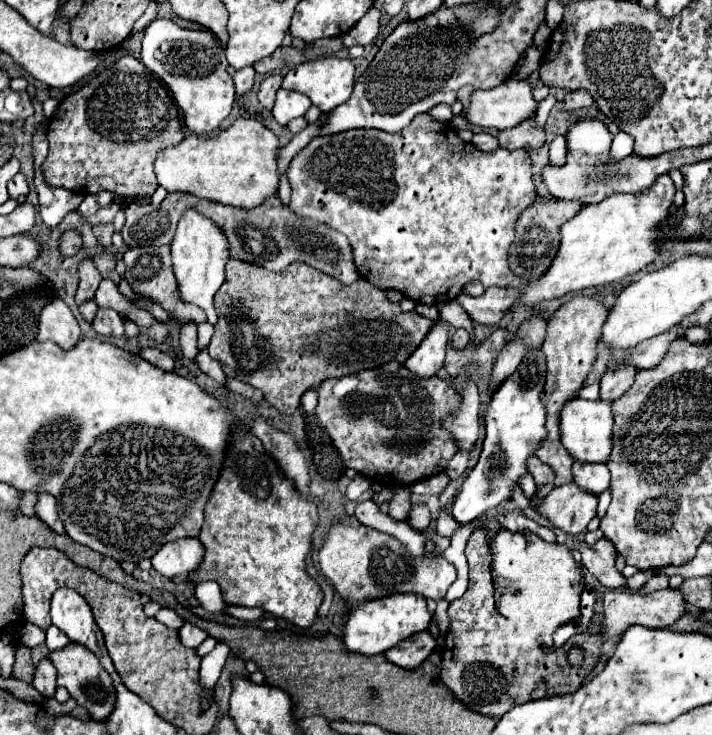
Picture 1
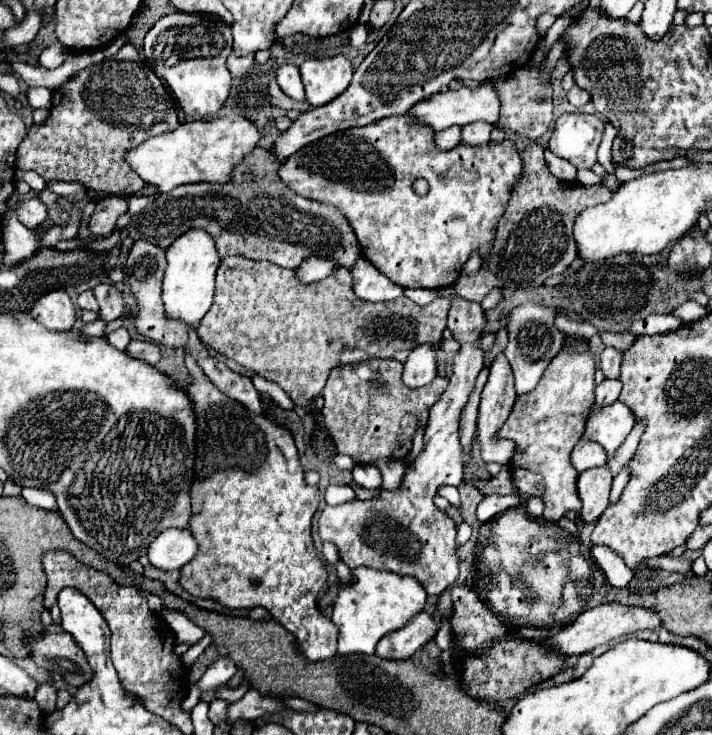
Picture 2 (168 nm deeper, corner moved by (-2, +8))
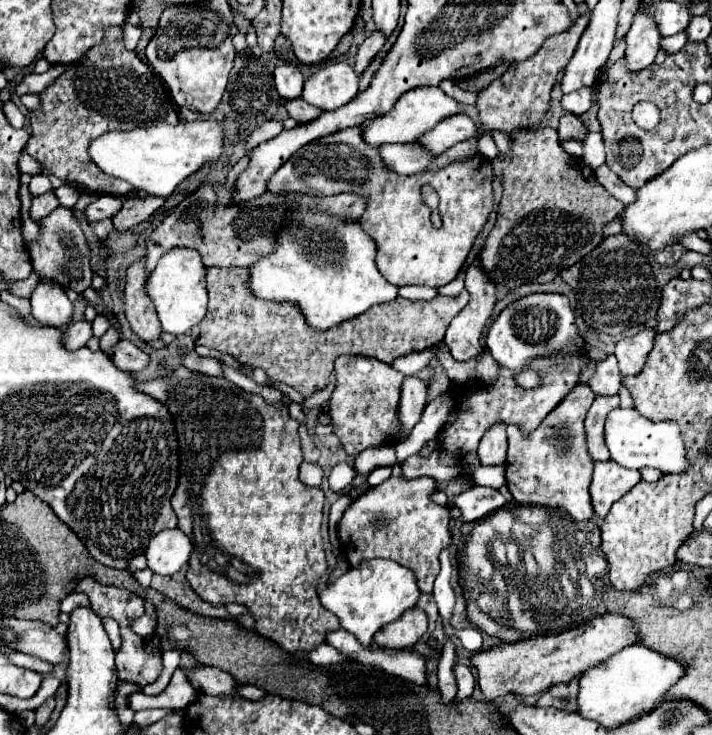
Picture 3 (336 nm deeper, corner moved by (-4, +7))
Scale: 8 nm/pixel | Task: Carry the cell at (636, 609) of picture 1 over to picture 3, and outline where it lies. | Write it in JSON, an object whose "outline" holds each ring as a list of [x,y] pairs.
{"outline":[[[602,614],[586,624],[568,628],[560,634],[534,636],[514,644],[502,644],[492,650],[484,650],[472,656],[472,666],[478,668],[478,684],[486,700],[494,700],[508,692],[512,694],[538,694],[546,688],[568,682],[576,674],[586,672],[596,662],[604,662],[618,650],[630,644],[640,644],[638,626],[622,614]]]}

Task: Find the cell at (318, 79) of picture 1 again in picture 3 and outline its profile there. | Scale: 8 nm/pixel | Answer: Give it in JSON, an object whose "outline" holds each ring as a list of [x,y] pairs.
{"outline":[[[334,62],[322,66],[304,82],[302,98],[320,108],[336,110],[348,104],[358,94],[358,76],[348,62]]]}

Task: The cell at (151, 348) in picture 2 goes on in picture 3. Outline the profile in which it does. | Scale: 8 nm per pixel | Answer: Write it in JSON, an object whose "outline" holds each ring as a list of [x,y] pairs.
{"outline":[[[120,340],[108,352],[108,356],[112,358],[112,362],[120,370],[126,370],[126,372],[132,372],[132,374],[144,370],[148,366],[148,362],[150,362],[150,356],[144,350],[140,350],[138,346],[134,346],[130,340]]]}

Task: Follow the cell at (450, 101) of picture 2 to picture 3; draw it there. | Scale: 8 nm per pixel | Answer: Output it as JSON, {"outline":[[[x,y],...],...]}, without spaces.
{"outline":[[[434,86],[432,88],[414,88],[414,90],[406,92],[388,114],[378,116],[374,120],[366,120],[362,124],[364,140],[374,146],[388,144],[388,142],[414,142],[416,138],[420,138],[420,134],[426,134],[428,130],[432,130],[432,126],[436,126],[436,122],[442,122],[444,118],[448,118],[452,114],[462,114],[462,102],[446,96],[440,88],[434,88]]]}

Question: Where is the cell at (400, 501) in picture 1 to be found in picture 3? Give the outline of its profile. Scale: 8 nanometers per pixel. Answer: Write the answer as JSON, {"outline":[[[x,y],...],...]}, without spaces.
{"outline":[[[386,444],[382,448],[368,448],[354,458],[354,470],[358,474],[370,474],[380,466],[394,466],[394,464],[396,464],[396,454],[392,444]]]}

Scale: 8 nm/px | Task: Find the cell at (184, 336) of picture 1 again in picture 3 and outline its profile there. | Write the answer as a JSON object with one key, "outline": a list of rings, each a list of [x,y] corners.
{"outline":[[[180,366],[178,370],[170,372],[164,378],[152,380],[152,382],[138,382],[136,386],[140,392],[150,394],[152,398],[160,400],[168,406],[170,414],[176,420],[178,430],[178,444],[180,444],[180,480],[178,488],[172,496],[172,508],[178,516],[178,528],[190,538],[194,552],[190,558],[190,568],[186,574],[186,580],[190,582],[192,590],[204,598],[206,602],[212,602],[212,606],[224,606],[224,604],[244,604],[250,608],[252,616],[256,618],[256,630],[264,634],[266,638],[272,638],[278,642],[286,652],[298,654],[298,652],[312,652],[314,646],[320,646],[324,642],[324,634],[328,634],[328,628],[340,628],[338,618],[326,610],[320,604],[316,586],[318,580],[326,574],[326,556],[322,548],[322,536],[320,536],[320,522],[322,522],[322,506],[324,506],[324,492],[320,488],[312,488],[300,482],[298,478],[298,466],[302,464],[302,450],[300,450],[300,438],[298,438],[298,422],[288,416],[288,406],[270,406],[264,402],[262,396],[244,392],[242,388],[230,384],[224,378],[210,378],[196,372],[190,372],[188,368]]]}

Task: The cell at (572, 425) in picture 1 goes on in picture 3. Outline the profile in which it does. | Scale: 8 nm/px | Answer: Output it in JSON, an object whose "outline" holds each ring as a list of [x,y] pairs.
{"outline":[[[616,408],[608,414],[604,426],[606,446],[612,454],[612,460],[620,466],[640,470],[644,466],[658,468],[662,472],[682,472],[688,468],[684,458],[684,442],[680,430],[674,422],[652,422],[638,414],[638,410],[624,410]]]}

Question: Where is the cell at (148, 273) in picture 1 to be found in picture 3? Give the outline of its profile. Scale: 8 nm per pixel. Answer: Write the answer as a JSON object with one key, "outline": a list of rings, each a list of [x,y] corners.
{"outline":[[[138,258],[126,270],[126,290],[124,290],[124,314],[132,330],[144,342],[160,340],[162,336],[156,308],[152,306],[152,300],[148,298],[148,294],[144,294],[148,274],[150,272],[146,270],[146,258]]]}

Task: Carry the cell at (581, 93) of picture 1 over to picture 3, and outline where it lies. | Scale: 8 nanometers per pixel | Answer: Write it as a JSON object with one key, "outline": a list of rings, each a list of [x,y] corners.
{"outline":[[[584,88],[584,90],[576,90],[572,94],[564,94],[562,96],[562,108],[570,114],[584,114],[588,112],[592,106],[592,88]]]}

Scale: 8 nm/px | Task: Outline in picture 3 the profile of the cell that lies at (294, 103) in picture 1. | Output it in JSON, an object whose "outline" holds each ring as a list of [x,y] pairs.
{"outline":[[[282,64],[274,70],[274,86],[282,98],[286,100],[300,98],[302,84],[304,84],[304,76],[296,64]]]}

